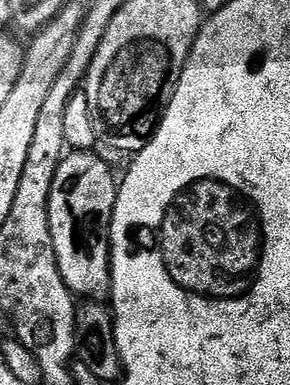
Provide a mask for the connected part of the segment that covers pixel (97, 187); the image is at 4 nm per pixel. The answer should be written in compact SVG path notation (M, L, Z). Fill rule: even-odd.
M69 150L58 165L58 173L54 173L54 185L48 198L50 241L54 241L58 273L62 273L62 281L73 296L88 301L104 301L112 294L112 218L118 190L118 175L102 156L96 154L95 150Z

